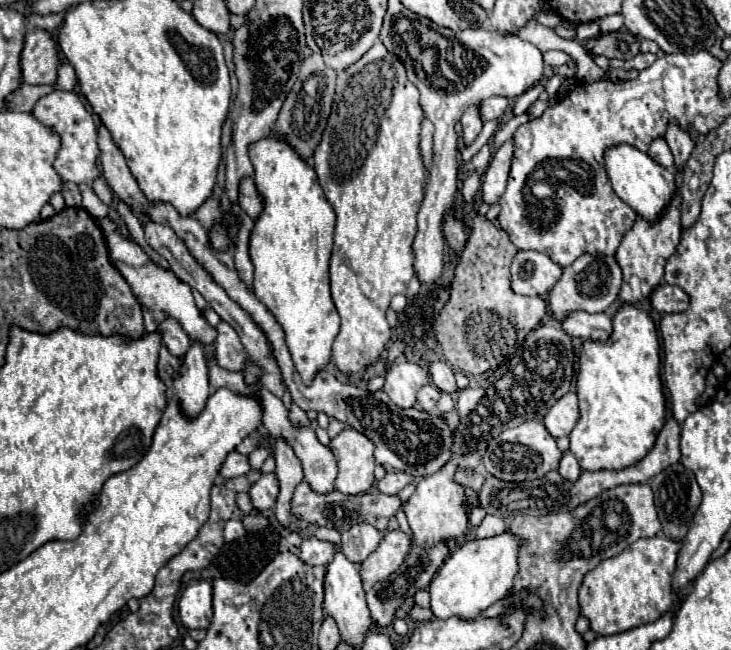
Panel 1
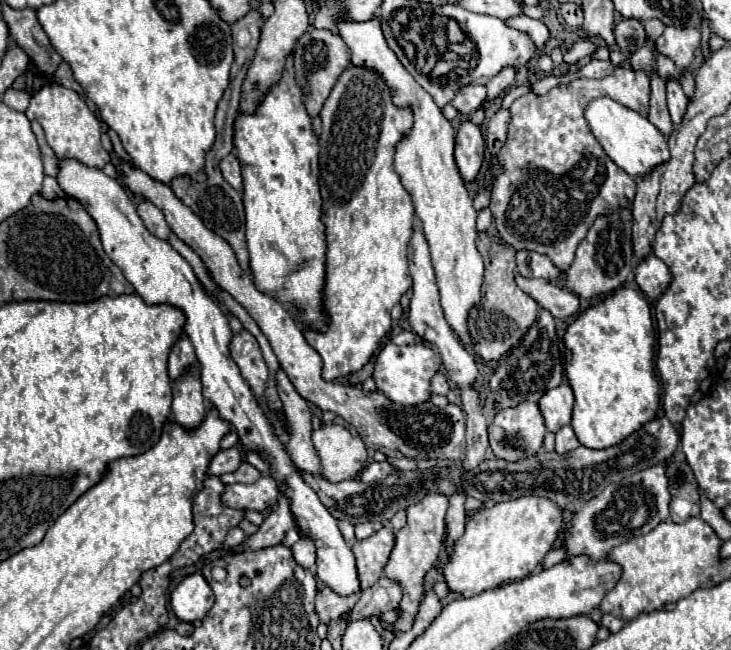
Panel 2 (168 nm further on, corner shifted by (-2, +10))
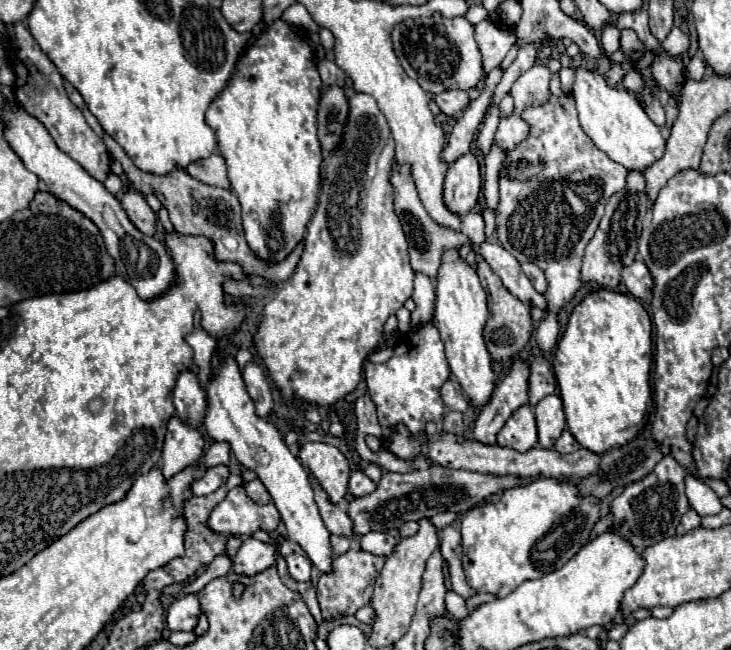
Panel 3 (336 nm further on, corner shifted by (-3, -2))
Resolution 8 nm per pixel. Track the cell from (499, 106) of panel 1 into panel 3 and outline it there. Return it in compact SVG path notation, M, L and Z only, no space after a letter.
M445 90L441 94L429 94L431 100L435 100L435 104L441 108L441 112L455 116L459 112L463 112L469 106L469 98L463 90Z

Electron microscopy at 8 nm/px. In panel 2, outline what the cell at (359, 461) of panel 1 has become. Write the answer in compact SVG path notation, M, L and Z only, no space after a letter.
M340 424L320 426L312 432L312 442L320 460L324 458L322 474L330 482L352 480L368 466L368 450L362 438Z

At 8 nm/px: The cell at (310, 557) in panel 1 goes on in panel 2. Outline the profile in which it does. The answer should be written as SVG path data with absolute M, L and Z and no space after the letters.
M302 536L294 546L292 546L292 552L294 552L294 560L308 568L308 570L316 570L316 544L312 538L308 536Z

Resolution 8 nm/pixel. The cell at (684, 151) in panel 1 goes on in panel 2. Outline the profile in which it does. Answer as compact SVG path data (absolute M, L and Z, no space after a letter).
M674 80L666 82L666 92L668 92L668 110L672 116L672 124L680 126L688 108L688 98L682 92L682 86Z

